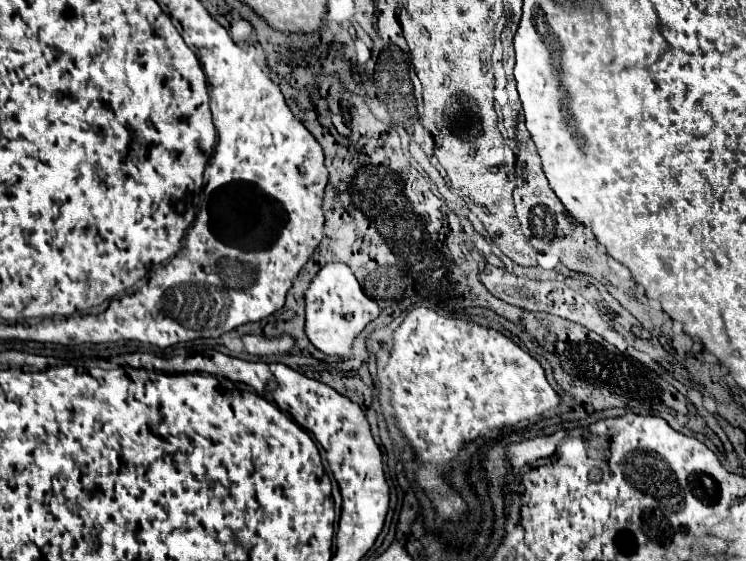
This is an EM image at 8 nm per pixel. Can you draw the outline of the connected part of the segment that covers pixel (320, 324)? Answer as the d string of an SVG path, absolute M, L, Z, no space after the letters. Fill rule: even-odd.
M335 261L323 265L315 275L315 279L311 281L305 293L305 313L307 313L305 333L309 341L327 355L347 357L353 339L363 331L363 327L369 321L373 321L379 315L379 305L363 293L351 267L347 267L347 263Z

